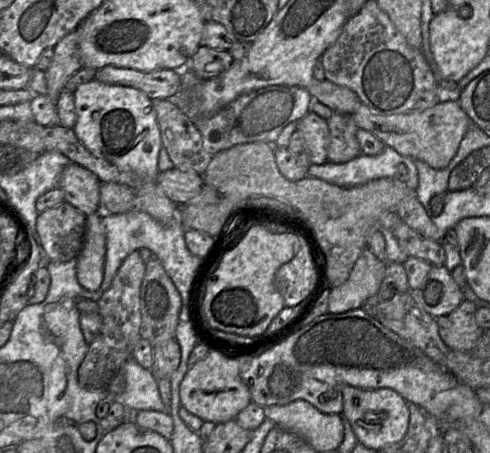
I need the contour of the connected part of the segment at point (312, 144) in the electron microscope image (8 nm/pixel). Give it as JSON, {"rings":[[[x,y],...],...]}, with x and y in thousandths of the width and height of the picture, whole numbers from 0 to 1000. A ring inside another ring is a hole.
{"rings":[[[633,245],[606,269],[604,285],[616,296],[622,309],[635,362],[659,364],[667,360],[669,322],[673,316],[667,265]]]}

